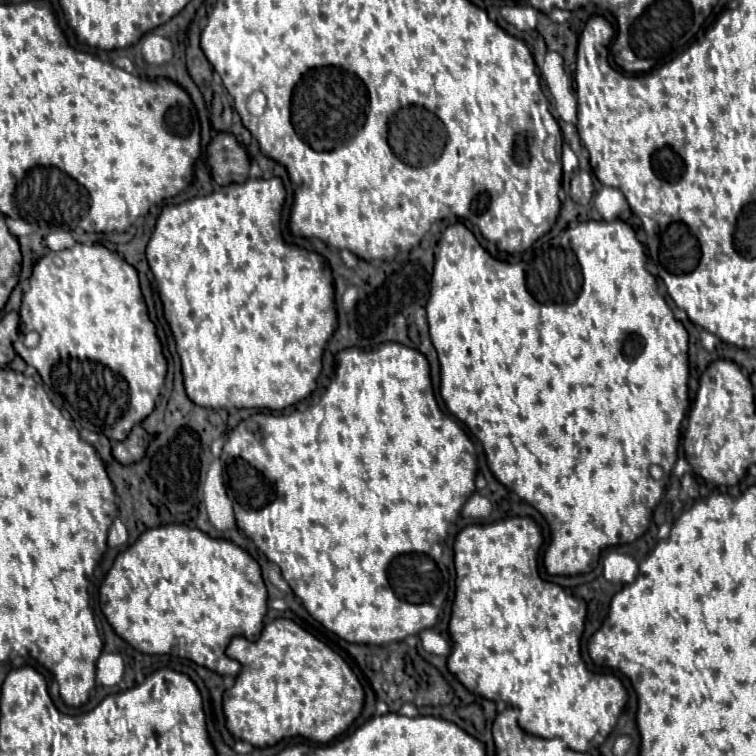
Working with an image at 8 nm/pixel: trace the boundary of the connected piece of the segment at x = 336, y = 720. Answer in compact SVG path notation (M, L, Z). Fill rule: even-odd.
M277 618L269 622L257 642L249 642L243 636L235 636L227 646L227 656L239 660L243 666L233 688L223 696L227 728L237 740L245 740L259 748L273 746L279 740L293 736L303 736L307 740L325 744L343 734L361 714L365 692L349 664L325 642L297 626L293 620Z

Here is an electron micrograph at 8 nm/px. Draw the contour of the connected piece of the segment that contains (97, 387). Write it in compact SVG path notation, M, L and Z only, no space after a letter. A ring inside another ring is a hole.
M77 244L71 250L47 252L33 268L19 314L21 332L35 330L39 344L29 350L23 342L15 342L17 354L37 368L47 394L77 428L105 434L109 440L125 440L131 428L153 412L167 376L167 360L141 294L139 274L125 258L103 244Z

